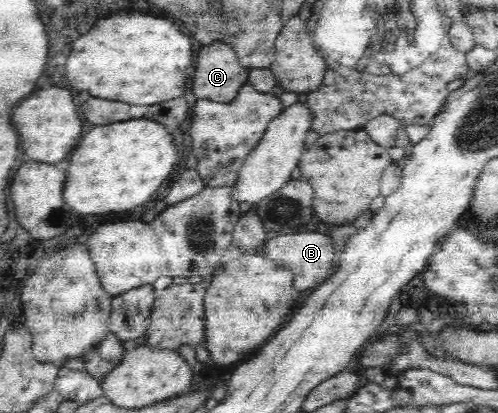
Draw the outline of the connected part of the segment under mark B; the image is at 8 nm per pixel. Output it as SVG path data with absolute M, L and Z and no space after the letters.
M289 233L281 234L266 241L264 250L273 261L287 265L295 273L295 287L297 289L311 289L319 286L333 273L333 257L335 249L327 235L323 233Z

